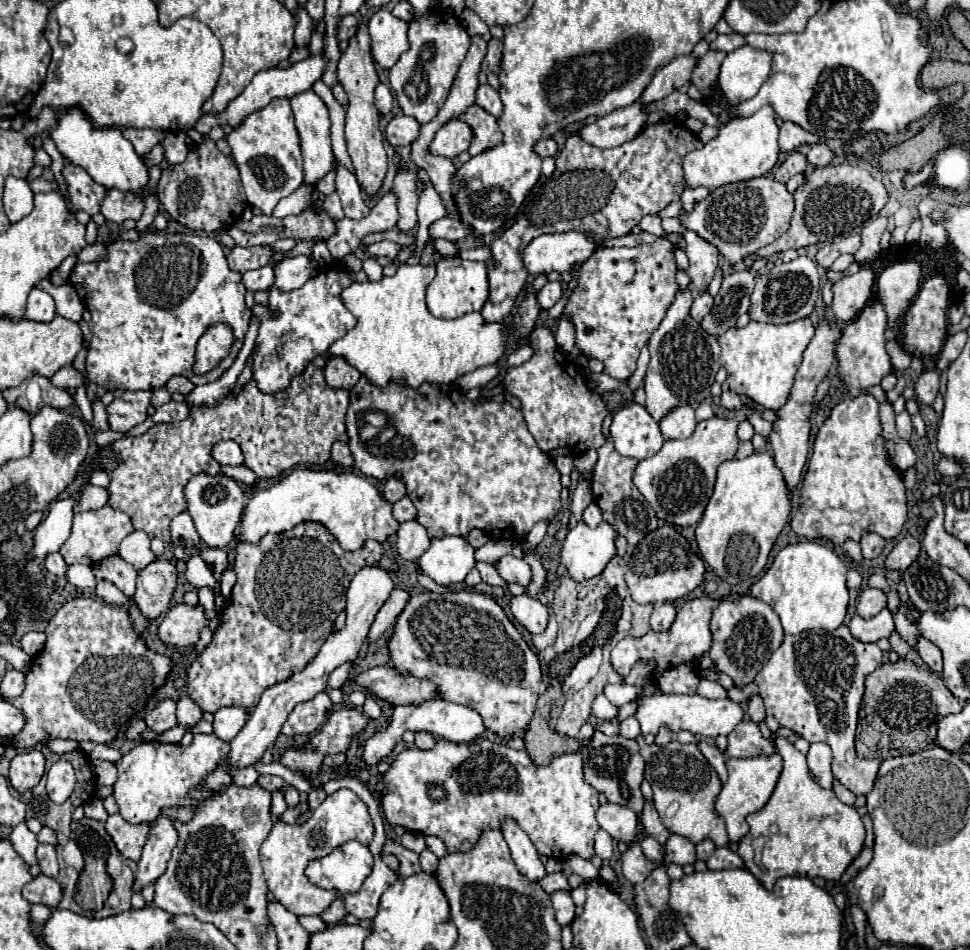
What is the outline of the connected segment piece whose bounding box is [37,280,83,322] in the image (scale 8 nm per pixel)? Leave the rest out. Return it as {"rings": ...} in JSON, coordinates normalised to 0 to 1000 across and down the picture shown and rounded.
{"rings":[[[42,295],[38,299],[38,303],[51,307],[59,320],[59,331],[75,337],[75,339],[84,339],[84,331],[86,331],[86,320],[77,307],[75,301],[71,299],[63,299],[63,301],[57,301],[55,297],[51,295]]]}

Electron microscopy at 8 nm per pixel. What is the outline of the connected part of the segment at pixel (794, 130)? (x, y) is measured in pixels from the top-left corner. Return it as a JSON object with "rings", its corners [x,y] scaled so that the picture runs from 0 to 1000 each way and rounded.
{"rings":[[[809,128],[803,135],[803,156],[805,160],[815,160],[820,156],[824,156],[826,152],[842,152],[846,149],[846,145],[842,141],[836,141],[832,137],[828,137],[826,133],[818,131],[818,128]]]}

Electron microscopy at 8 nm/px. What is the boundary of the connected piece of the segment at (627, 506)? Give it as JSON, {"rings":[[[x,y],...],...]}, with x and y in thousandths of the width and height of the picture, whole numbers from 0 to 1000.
{"rings":[[[626,461],[624,467],[618,472],[618,484],[611,493],[611,503],[609,503],[609,516],[611,516],[615,533],[622,539],[622,547],[630,549],[636,556],[636,560],[646,566],[651,575],[657,575],[659,568],[665,566],[669,560],[673,560],[679,549],[675,543],[675,537],[663,526],[661,518],[653,509],[653,497],[657,488],[659,488],[657,482],[640,480],[634,474],[632,463]]]}

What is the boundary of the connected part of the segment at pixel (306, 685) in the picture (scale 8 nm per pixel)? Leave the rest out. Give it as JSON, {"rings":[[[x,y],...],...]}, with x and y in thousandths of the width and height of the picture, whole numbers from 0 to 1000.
{"rings":[[[372,598],[372,602],[368,602],[368,606],[362,611],[362,617],[358,621],[358,655],[354,659],[354,663],[341,667],[329,688],[306,709],[302,709],[298,716],[294,718],[288,718],[279,724],[275,724],[267,737],[267,741],[263,743],[263,747],[259,749],[257,754],[257,760],[253,762],[253,766],[238,779],[238,792],[236,792],[236,798],[234,802],[244,806],[244,808],[251,808],[251,806],[259,806],[263,804],[271,792],[281,785],[284,777],[288,775],[288,768],[292,764],[292,760],[296,758],[296,754],[300,752],[300,747],[310,741],[310,739],[319,739],[323,737],[327,731],[331,728],[337,728],[339,735],[343,737],[343,741],[349,741],[352,739],[352,726],[339,726],[337,718],[339,718],[339,709],[354,701],[356,697],[366,697],[370,686],[372,686],[372,680],[374,676],[378,674],[378,667],[380,667],[380,661],[389,648],[389,644],[393,642],[393,638],[397,636],[397,632],[401,629],[405,621],[405,613],[401,608],[401,604],[395,600],[395,598]]]}

